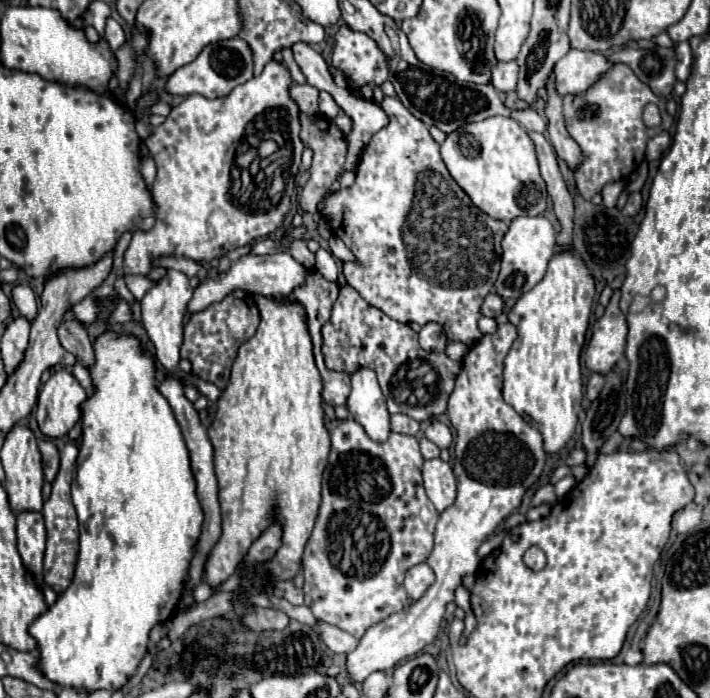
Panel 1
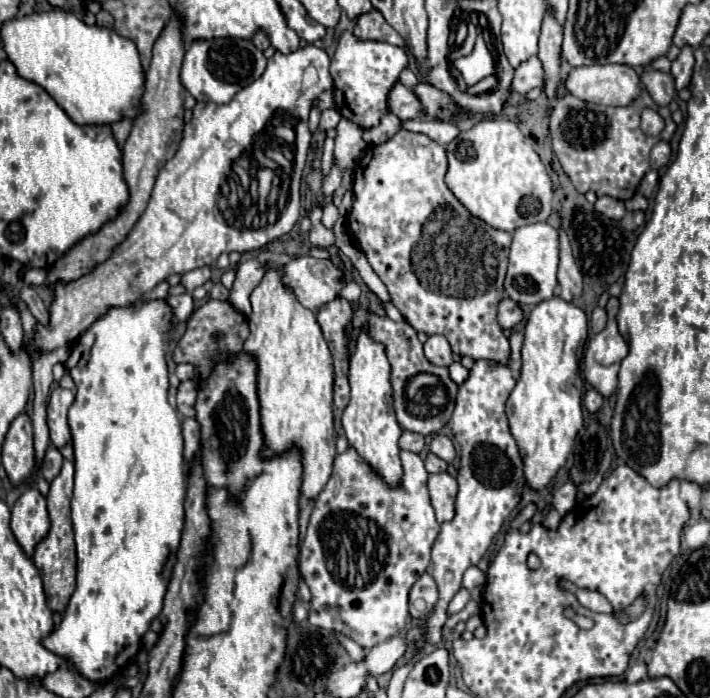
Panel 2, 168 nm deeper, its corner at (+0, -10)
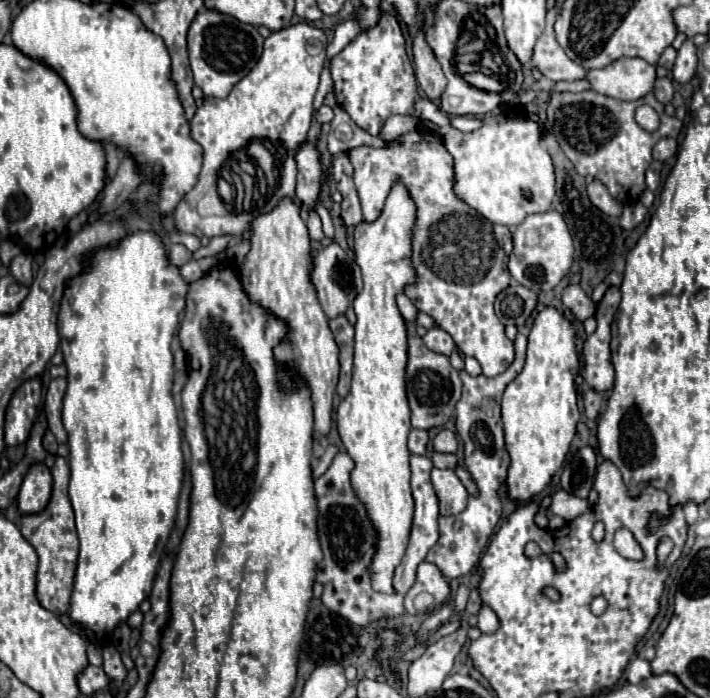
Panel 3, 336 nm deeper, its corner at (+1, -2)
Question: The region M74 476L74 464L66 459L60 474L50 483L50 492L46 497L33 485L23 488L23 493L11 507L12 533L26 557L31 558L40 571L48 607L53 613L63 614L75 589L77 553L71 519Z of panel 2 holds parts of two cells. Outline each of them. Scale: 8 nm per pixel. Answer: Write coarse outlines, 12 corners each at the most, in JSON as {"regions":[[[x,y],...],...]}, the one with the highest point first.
{"regions":[[[64,462],[47,496],[50,531],[32,561],[48,607],[62,613],[75,589],[71,519],[75,467]],[[34,485],[11,507],[26,557],[50,531],[46,497]]]}

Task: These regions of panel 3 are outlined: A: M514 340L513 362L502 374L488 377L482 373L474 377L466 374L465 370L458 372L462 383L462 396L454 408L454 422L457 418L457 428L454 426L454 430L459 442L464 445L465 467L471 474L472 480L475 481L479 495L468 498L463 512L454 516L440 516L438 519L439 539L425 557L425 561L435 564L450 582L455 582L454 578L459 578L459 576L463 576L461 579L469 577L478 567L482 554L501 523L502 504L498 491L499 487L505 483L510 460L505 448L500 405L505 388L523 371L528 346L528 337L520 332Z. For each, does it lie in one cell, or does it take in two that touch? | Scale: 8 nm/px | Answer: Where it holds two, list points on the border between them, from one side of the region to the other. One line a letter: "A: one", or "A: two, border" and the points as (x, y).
A: one

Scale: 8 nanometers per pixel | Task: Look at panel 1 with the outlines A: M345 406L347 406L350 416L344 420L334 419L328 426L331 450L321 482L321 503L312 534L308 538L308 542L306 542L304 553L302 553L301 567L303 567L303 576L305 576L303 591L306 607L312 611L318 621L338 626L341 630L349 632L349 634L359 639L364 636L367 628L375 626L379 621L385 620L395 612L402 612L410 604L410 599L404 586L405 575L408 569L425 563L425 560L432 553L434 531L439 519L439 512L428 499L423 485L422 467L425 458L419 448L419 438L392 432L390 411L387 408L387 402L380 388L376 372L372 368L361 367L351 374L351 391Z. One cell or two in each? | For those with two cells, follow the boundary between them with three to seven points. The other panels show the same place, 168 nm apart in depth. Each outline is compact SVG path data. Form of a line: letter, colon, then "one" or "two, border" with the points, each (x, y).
A: two, border (349, 417), (375, 441), (384, 441), (391, 431)

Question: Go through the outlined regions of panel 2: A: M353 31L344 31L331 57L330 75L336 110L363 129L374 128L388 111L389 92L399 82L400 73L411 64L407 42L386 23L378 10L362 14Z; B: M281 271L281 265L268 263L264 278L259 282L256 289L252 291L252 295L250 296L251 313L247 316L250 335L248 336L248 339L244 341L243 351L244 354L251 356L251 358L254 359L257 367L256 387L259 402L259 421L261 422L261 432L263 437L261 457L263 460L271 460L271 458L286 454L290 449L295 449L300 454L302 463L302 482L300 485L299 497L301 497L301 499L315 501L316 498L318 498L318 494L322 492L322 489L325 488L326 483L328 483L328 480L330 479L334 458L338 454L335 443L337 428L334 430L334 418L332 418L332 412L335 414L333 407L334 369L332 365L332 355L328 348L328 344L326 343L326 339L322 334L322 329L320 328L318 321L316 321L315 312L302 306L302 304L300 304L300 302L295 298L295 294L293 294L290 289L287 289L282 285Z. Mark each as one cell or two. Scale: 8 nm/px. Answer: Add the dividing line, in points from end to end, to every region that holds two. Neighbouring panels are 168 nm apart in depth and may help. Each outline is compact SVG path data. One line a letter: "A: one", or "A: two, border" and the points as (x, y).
A: two, border (353, 30), (363, 39), (385, 41), (406, 49)
B: one

